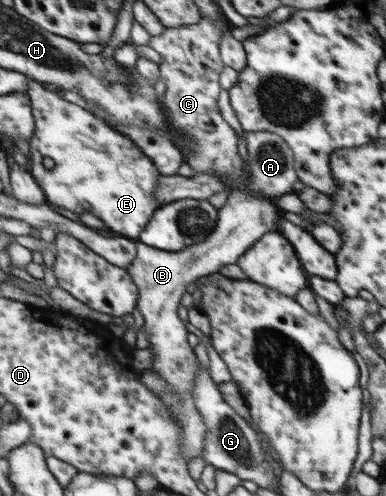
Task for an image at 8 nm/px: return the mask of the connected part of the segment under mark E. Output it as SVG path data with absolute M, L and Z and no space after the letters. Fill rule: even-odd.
M29 79L27 95L32 102L32 114L36 117L36 133L28 140L30 149L29 171L43 189L49 205L65 208L72 213L93 213L101 219L114 235L137 238L158 209L157 188L161 178L160 171L129 136L112 128L107 121L97 117L86 109L59 98L55 92L49 92L45 86Z

